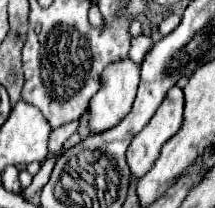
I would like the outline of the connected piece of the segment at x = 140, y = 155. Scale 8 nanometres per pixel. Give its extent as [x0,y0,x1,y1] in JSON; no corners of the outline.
[128,87,184,177]

